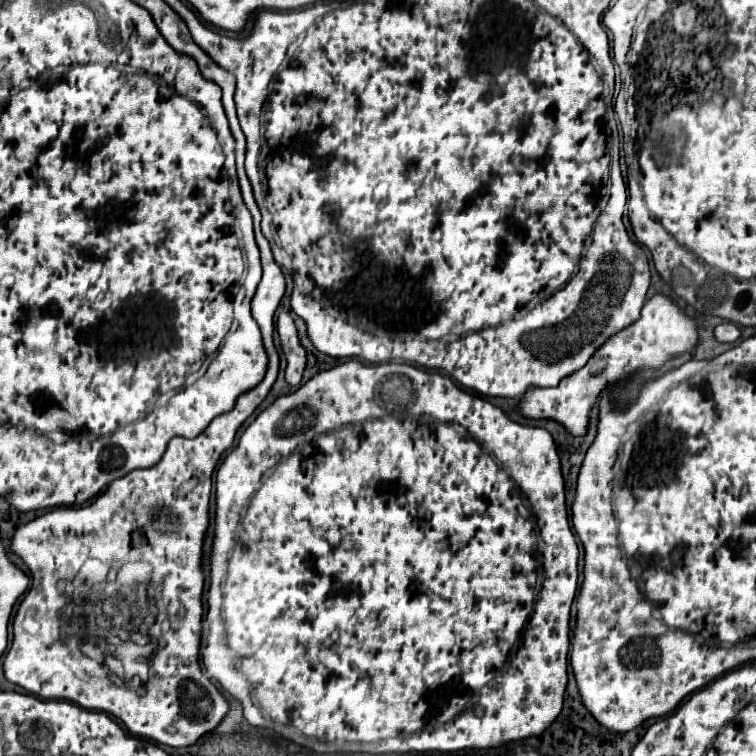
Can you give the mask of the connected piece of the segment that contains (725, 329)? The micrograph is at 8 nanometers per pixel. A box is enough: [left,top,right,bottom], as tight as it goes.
[714,323,740,343]

